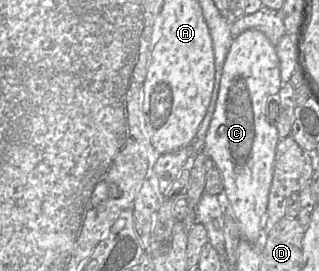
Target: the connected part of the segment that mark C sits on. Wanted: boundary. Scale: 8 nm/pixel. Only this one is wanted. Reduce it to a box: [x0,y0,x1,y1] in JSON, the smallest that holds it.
[203,29,281,243]

